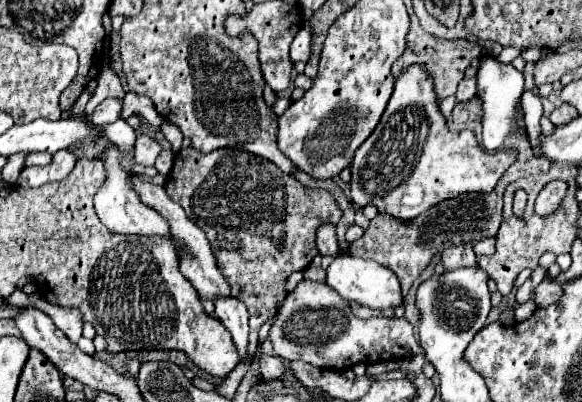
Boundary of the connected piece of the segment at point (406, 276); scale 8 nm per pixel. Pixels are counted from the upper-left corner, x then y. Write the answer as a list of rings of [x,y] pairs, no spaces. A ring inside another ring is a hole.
[[[522,136],[516,152],[518,152],[516,162],[502,174],[492,194],[462,194],[438,202],[436,206],[432,206],[430,210],[426,210],[424,214],[416,216],[410,222],[402,222],[398,218],[392,218],[390,214],[378,214],[376,218],[370,220],[370,226],[364,232],[364,236],[348,246],[348,254],[360,258],[372,258],[374,262],[380,262],[380,266],[390,268],[398,276],[402,292],[408,294],[414,280],[424,272],[424,268],[432,262],[436,254],[446,250],[446,246],[464,246],[464,242],[474,246],[480,240],[496,238],[502,222],[502,194],[510,182],[524,178],[526,174],[541,174],[550,170],[550,164],[546,160],[534,158],[532,150],[528,148]]]

